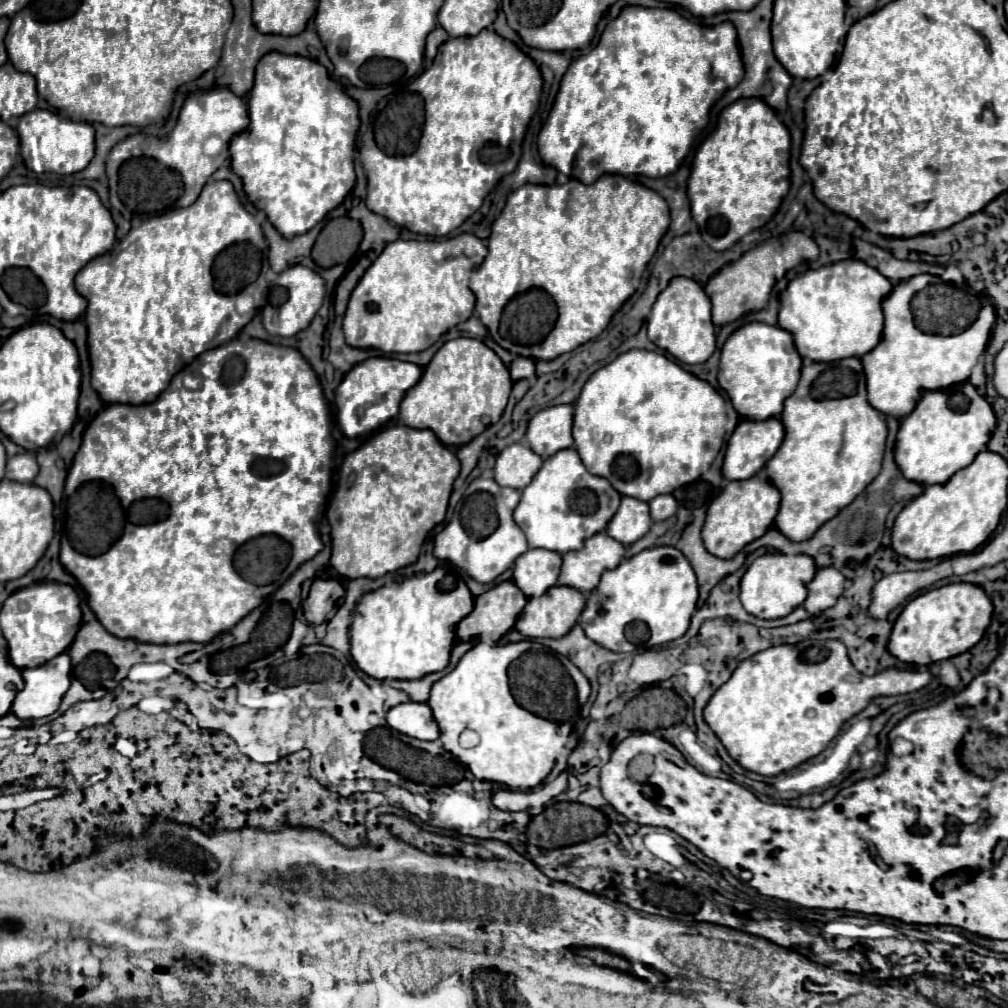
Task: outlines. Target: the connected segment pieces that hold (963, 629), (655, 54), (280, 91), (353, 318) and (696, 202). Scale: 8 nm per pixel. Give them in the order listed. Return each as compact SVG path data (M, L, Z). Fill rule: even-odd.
M950 583L938 589L930 589L918 597L914 597L900 617L896 619L890 639L888 639L888 651L912 665L930 665L942 659L956 657L970 647L974 647L986 627L990 625L992 617L992 603L982 587L972 583Z
M624 7L622 13L618 15L618 19L614 19L612 23L606 25L598 45L588 53L578 57L566 71L566 75L562 77L560 83L560 91L556 95L554 107L550 111L550 117L546 121L546 125L542 127L540 135L538 135L538 153L542 157L542 161L550 167L556 167L560 173L574 177L582 183L594 183L598 177L606 175L606 173L618 173L618 175L646 175L646 177L664 177L670 175L678 169L678 165L682 163L682 159L686 157L686 153L690 151L692 141L696 139L696 135L706 127L708 123L708 113L710 107L730 89L736 87L744 77L744 66L742 57L740 57L740 47L738 47L738 39L736 39L736 29L732 23L720 23L714 27L704 27L704 25L696 25L688 19L684 19L682 15L678 15L674 9L648 9L648 7Z
M268 53L258 61L256 83L248 99L250 127L230 139L232 171L242 179L246 197L262 209L284 239L308 233L332 209L336 209L356 183L353 153L360 127L358 105L328 77L324 65L314 59Z
M460 233L452 238L436 238L428 240L396 240L394 243L388 243L386 249L378 255L378 259L366 269L364 277L360 279L360 283L356 285L356 289L352 291L352 297L350 297L350 303L347 305L347 309L344 313L344 336L346 343L350 347L358 347L358 349L378 349L378 351L384 351L384 353L418 353L418 351L424 351L428 347L432 347L450 327L456 327L458 323L464 323L472 311L474 311L474 293L470 291L468 287L468 277L470 277L470 271L474 269L474 263L482 263L482 259L486 257L486 245L482 243L482 239L478 239L476 235L472 233ZM368 303L376 303L378 305L378 311L370 313L366 309Z
M738 99L720 113L718 129L698 149L688 179L688 199L692 207L692 219L700 227L700 235L714 251L724 251L740 241L754 229L766 225L784 195L790 189L790 135L774 109L766 107L762 99Z

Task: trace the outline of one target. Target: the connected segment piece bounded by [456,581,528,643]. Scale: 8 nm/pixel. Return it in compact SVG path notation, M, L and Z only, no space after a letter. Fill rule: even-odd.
M504 581L504 583L496 585L496 587L492 587L490 591L486 591L486 593L482 593L482 595L476 597L474 611L470 615L466 615L458 623L458 629L456 629L458 641L470 641L470 639L478 637L482 641L496 643L502 635L506 635L514 627L514 623L516 623L516 619L522 613L522 609L524 609L526 603L528 603L526 595L512 581Z

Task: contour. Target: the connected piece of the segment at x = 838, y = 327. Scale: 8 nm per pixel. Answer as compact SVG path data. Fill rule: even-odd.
M858 259L838 261L814 271L806 271L788 283L786 291L780 297L780 315L778 325L794 337L794 345L800 357L812 359L816 363L832 363L846 357L862 357L866 351L872 351L882 335L882 301L890 295L892 283L882 279L874 267L866 267L866 263L858 263Z

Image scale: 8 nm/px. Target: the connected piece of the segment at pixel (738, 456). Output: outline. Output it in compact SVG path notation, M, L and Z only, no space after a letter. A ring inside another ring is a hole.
M772 417L768 421L760 421L760 423L748 421L748 419L740 421L726 447L726 457L724 457L724 465L722 465L724 479L742 481L742 479L754 477L766 465L766 461L776 453L782 439L784 439L784 427L776 417Z

